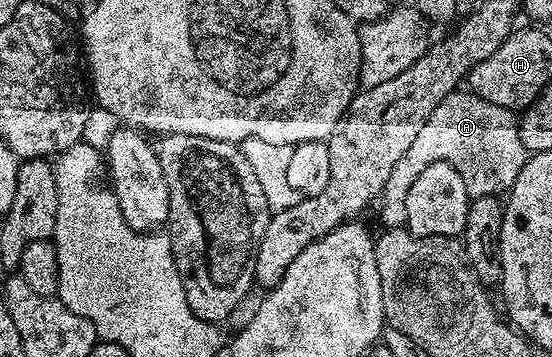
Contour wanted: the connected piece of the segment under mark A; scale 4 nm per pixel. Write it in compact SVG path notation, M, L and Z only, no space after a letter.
M468 89L450 91L429 114L423 128L413 137L407 152L396 161L391 176L385 182L380 196L382 225L388 229L396 229L405 222L408 189L420 173L436 161L452 165L461 174L471 198L498 197L509 192L530 156L520 139L518 120L515 112L484 101Z

